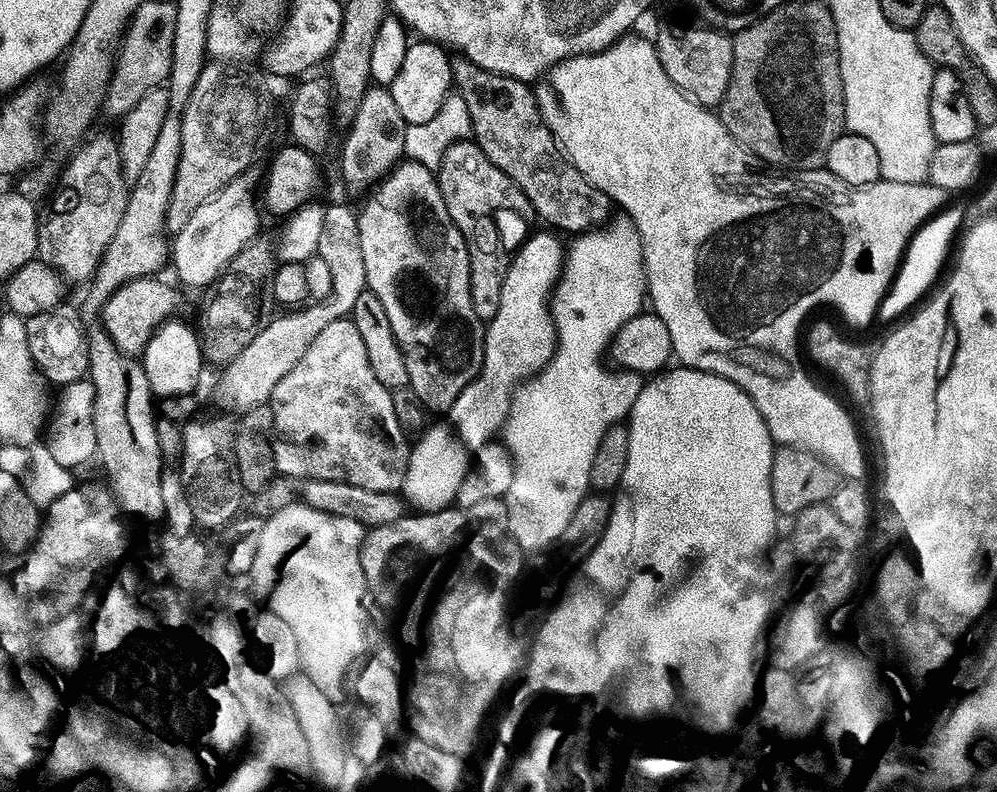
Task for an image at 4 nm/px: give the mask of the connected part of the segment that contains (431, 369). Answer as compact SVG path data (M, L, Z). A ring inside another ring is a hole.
M405 159L375 185L372 194L360 210L358 208L355 217L367 291L373 292L378 302L382 302L382 310L386 310L390 330L394 330L394 338L406 362L408 387L414 390L429 413L447 413L458 394L462 394L462 390L466 390L469 382L480 373L484 361L485 325L472 309L466 242L446 210L433 169Z

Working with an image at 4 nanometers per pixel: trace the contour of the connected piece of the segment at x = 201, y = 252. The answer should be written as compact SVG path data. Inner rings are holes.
M247 179L231 180L226 187L220 188L206 202L191 209L184 225L170 240L170 268L184 284L192 288L211 285L228 263L261 231L260 216L252 201L252 188Z

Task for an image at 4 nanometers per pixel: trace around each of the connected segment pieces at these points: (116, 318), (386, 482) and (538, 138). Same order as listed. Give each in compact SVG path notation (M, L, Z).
M143 276L130 280L116 289L102 309L102 328L113 347L125 356L135 357L143 353L144 344L152 336L157 326L173 315L176 308L176 292L168 284L163 284L160 278Z
M345 318L330 322L317 334L306 352L302 354L298 362L294 363L293 369L287 371L282 378L278 379L272 392L266 401L266 408L272 411L270 416L270 445L272 452L272 466L279 475L290 476L297 482L307 482L309 480L325 480L326 482L346 482L350 486L360 486L362 490L378 490L379 492L390 492L400 487L402 479L402 452L400 456L400 443L406 439L404 429L398 426L398 418L394 418L394 406L392 405L392 393L382 382L378 382L374 370L370 366L370 357L366 355L366 346L362 343L362 338L358 334L358 329L354 327L351 318Z
M459 54L453 57L450 60L452 84L469 110L470 136L480 152L519 186L522 194L526 194L533 213L541 216L549 224L545 224L549 229L571 234L599 229L609 219L608 211L613 211L614 205L607 194L599 192L568 163L540 116L537 93L531 92L528 89L531 87L523 80L486 70Z

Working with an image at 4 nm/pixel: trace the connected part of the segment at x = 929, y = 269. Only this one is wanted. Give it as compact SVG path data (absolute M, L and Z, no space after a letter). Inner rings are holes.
M945 206L941 208L935 216L931 216L921 228L916 230L916 233L908 242L908 247L904 250L904 255L900 261L900 266L897 268L896 274L892 278L892 283L888 291L884 293L884 299L880 301L878 316L881 321L883 319L897 319L896 321L899 321L905 313L909 310L915 309L917 305L921 303L922 297L925 293L927 293L929 289L937 283L938 277L941 275L940 267L943 266L944 259L948 256L948 247L951 246L952 239L954 239L954 244L958 233L965 227L965 224L963 224L963 210L960 208ZM956 231L958 231L957 236ZM936 275L938 275L937 280ZM920 295L922 295L921 300Z

